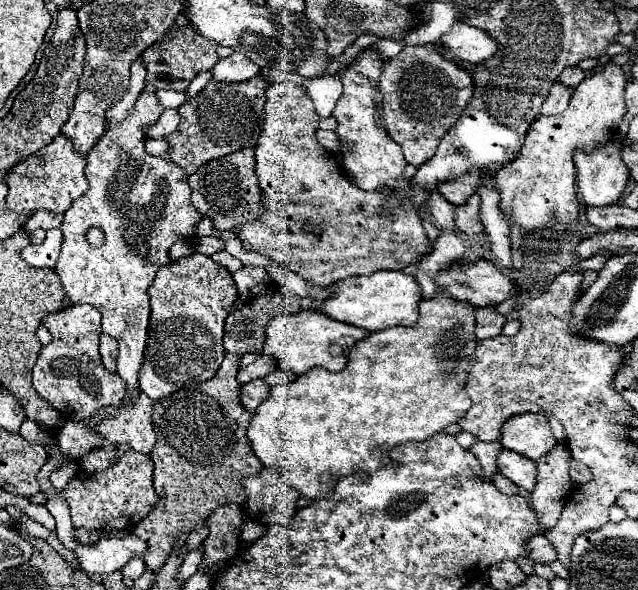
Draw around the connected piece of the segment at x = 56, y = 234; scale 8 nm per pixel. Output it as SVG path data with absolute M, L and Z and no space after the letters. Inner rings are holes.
M49 229L47 237L41 245L27 245L21 251L21 257L31 265L31 267L49 267L53 269L59 257L59 247L61 247L63 235L61 229Z

